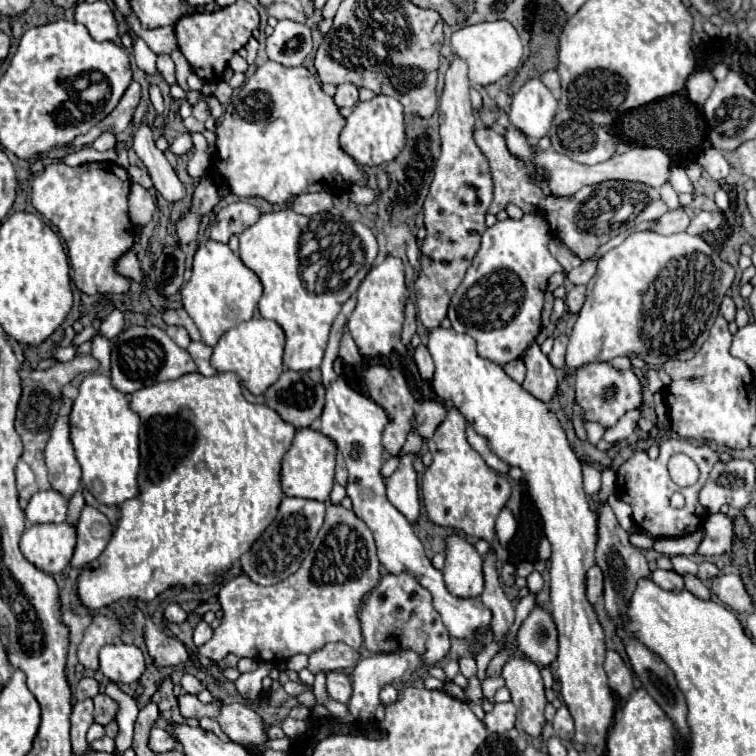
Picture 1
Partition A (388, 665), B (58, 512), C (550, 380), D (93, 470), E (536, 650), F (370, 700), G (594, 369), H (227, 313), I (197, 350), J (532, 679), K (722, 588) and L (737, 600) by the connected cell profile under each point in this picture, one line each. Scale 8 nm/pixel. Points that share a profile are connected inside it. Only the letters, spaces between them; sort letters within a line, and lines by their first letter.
A F
B
C
D
E
G
H
I
J
K L

